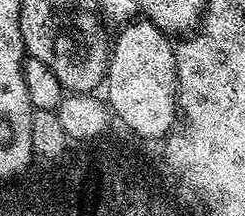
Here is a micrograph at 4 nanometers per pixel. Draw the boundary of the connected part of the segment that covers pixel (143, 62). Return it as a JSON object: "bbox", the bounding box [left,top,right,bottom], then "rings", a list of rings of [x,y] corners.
{"bbox":[104,19,180,137],"rings":[[[135,19],[129,23],[123,24],[122,29],[118,33],[118,38],[113,38],[112,48],[110,50],[110,64],[106,66],[106,80],[104,82],[105,100],[108,102],[109,108],[112,110],[113,116],[118,117],[135,133],[138,137],[162,137],[170,128],[174,125],[174,120],[179,120],[180,110],[178,108],[178,80],[176,79],[176,55],[174,54],[175,42],[171,40],[167,34],[163,33],[162,30],[157,29],[153,23],[145,19]]]}

